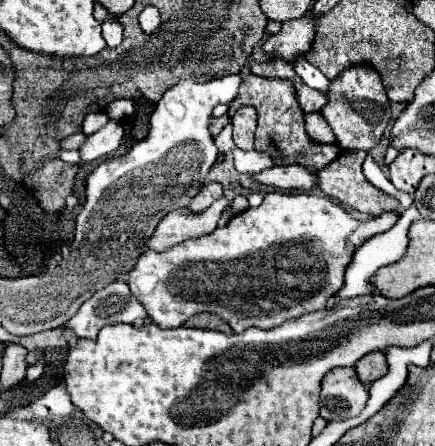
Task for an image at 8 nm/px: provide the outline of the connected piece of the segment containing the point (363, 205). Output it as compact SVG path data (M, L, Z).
M340 151L340 155L330 161L322 171L318 171L318 187L324 191L324 195L338 199L340 203L368 215L382 215L386 211L398 211L402 213L402 207L398 199L382 193L378 187L374 187L362 173L362 163L366 159L366 151Z

